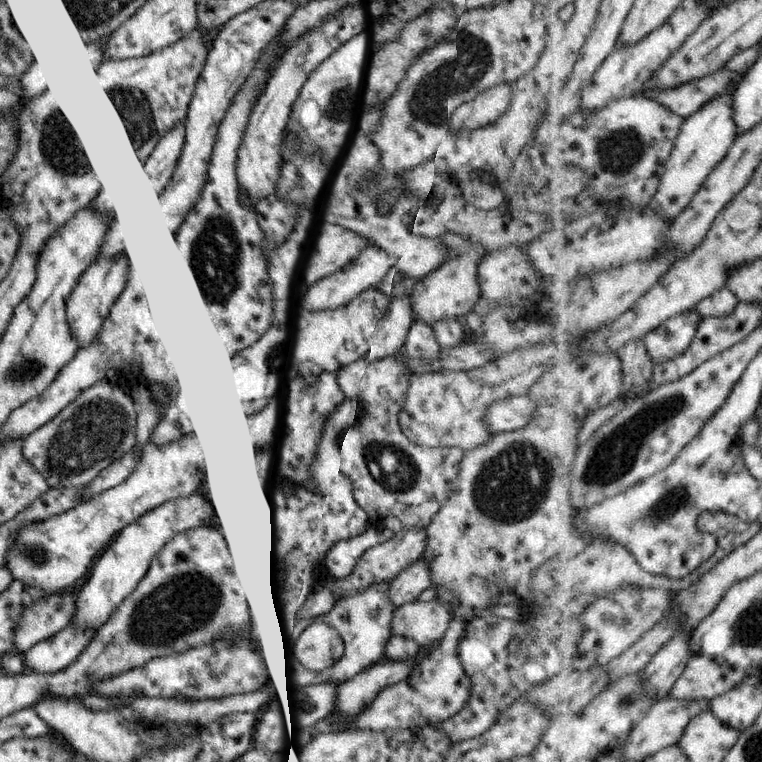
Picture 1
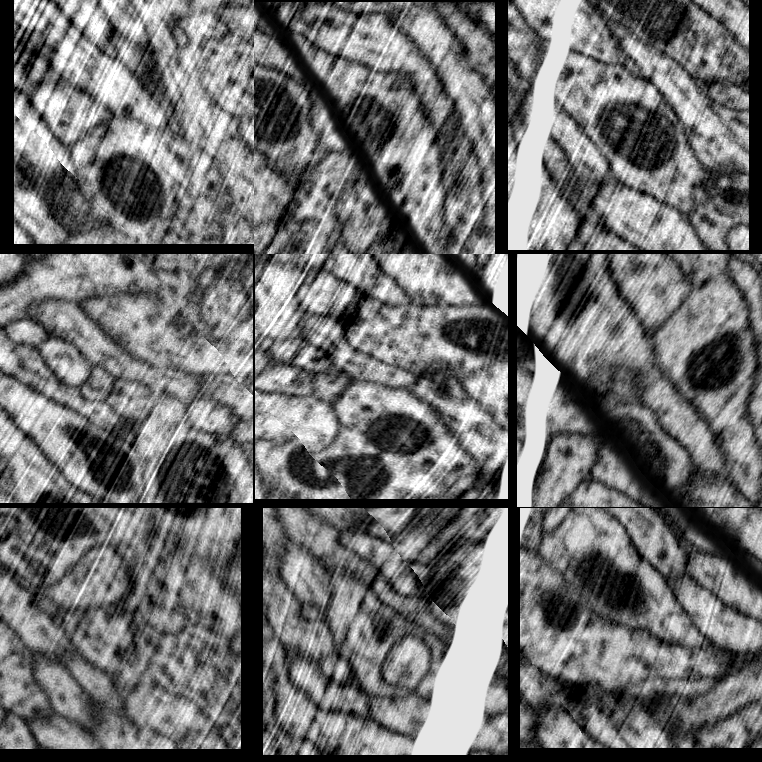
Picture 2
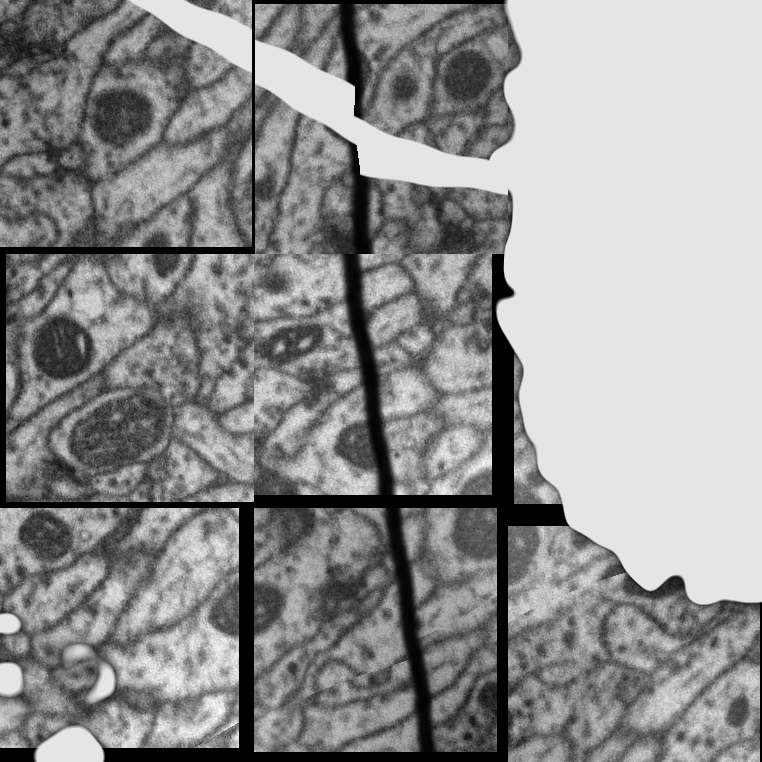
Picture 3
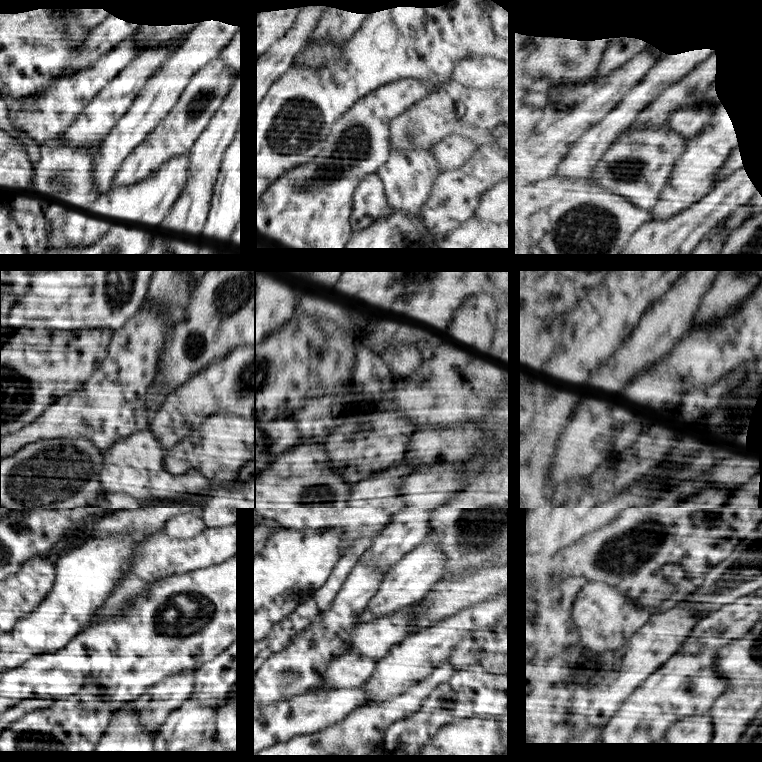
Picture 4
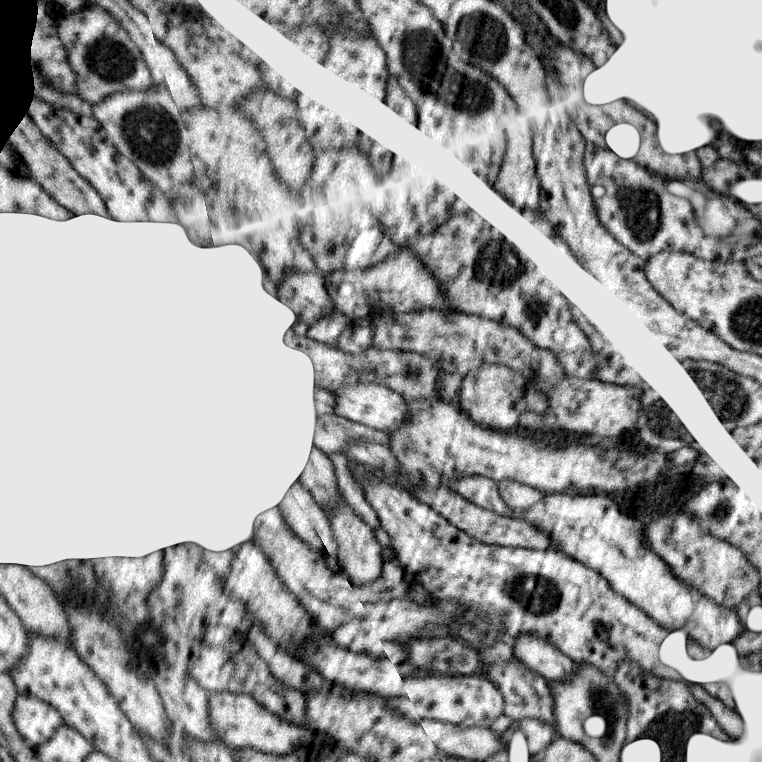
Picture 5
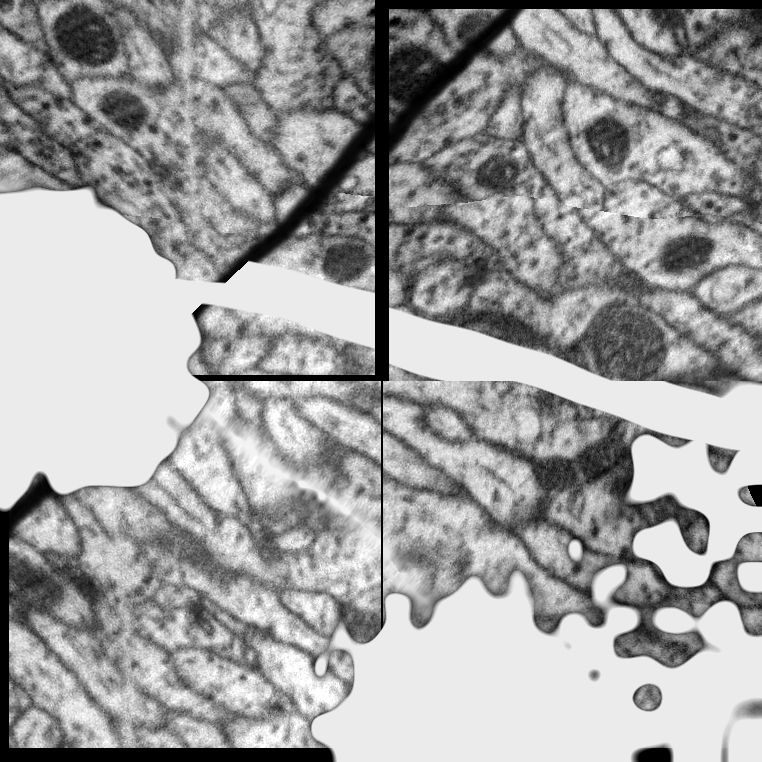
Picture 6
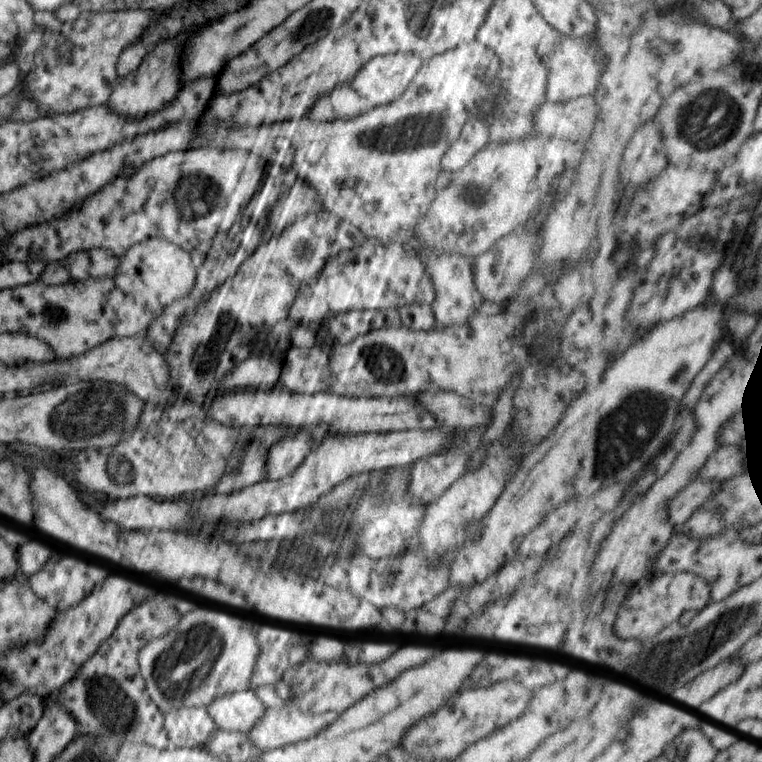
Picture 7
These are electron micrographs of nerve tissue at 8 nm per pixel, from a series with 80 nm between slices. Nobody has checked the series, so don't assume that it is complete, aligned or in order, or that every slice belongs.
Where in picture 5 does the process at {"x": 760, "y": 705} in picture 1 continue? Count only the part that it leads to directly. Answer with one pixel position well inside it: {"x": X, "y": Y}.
{"x": 34, "y": 721}

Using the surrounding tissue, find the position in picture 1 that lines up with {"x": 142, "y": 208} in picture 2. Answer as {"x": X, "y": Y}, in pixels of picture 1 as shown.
{"x": 612, "y": 169}

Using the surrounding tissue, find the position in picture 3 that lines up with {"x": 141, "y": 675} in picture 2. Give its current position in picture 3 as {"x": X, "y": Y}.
{"x": 582, "y": 722}

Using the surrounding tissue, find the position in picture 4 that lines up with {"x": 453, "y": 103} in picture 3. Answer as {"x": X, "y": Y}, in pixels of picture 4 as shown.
{"x": 400, "y": 157}

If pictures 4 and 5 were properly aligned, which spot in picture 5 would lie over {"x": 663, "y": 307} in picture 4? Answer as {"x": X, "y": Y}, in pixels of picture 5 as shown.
{"x": 78, "y": 188}

